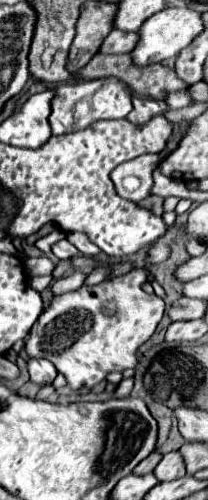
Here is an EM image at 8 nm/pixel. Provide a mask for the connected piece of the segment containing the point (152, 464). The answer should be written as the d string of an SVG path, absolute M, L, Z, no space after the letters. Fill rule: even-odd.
M156 450L150 454L150 456L146 456L136 468L134 468L134 474L136 476L142 476L142 474L150 474L154 468L156 468L156 464L160 462L160 458L162 458L162 454L158 454Z

